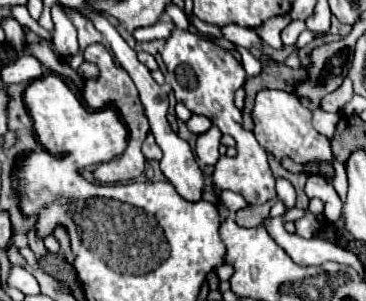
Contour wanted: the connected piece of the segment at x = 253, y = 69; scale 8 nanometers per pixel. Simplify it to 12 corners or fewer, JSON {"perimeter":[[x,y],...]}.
{"perimeter":[[235,46],[243,58],[245,72],[257,76],[261,72],[259,62],[249,50]]}

